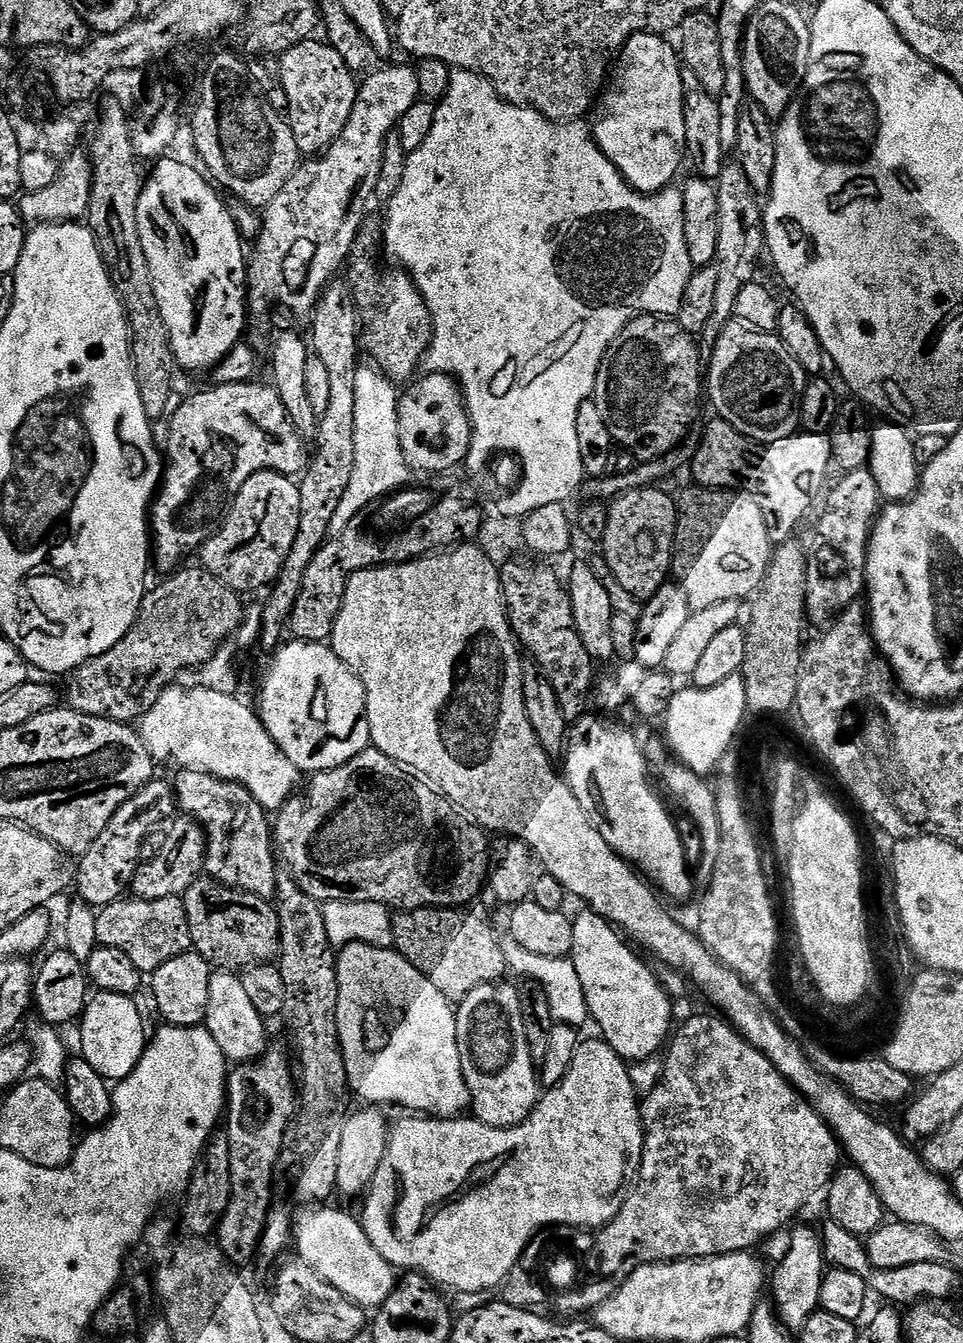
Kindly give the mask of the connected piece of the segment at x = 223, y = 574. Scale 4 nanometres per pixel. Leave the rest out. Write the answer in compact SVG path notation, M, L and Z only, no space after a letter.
M273 470L255 472L250 478L246 478L246 486L238 490L231 508L228 509L228 515L224 517L224 523L200 549L198 556L199 559L204 559L203 567L241 594L252 592L255 588L267 589L280 575L282 566L294 546L294 538L298 538L301 510L300 485L291 475Z

